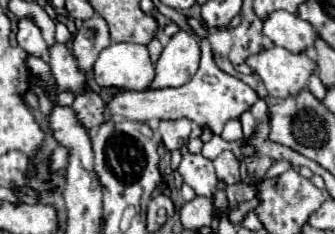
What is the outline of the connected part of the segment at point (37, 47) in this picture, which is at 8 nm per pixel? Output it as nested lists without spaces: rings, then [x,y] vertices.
[[[28,18],[20,20],[20,24],[18,24],[18,36],[16,38],[18,38],[18,44],[30,56],[42,58],[48,52],[48,46],[46,46],[46,42],[44,42],[44,38],[40,34],[40,28],[32,20],[28,20]]]

